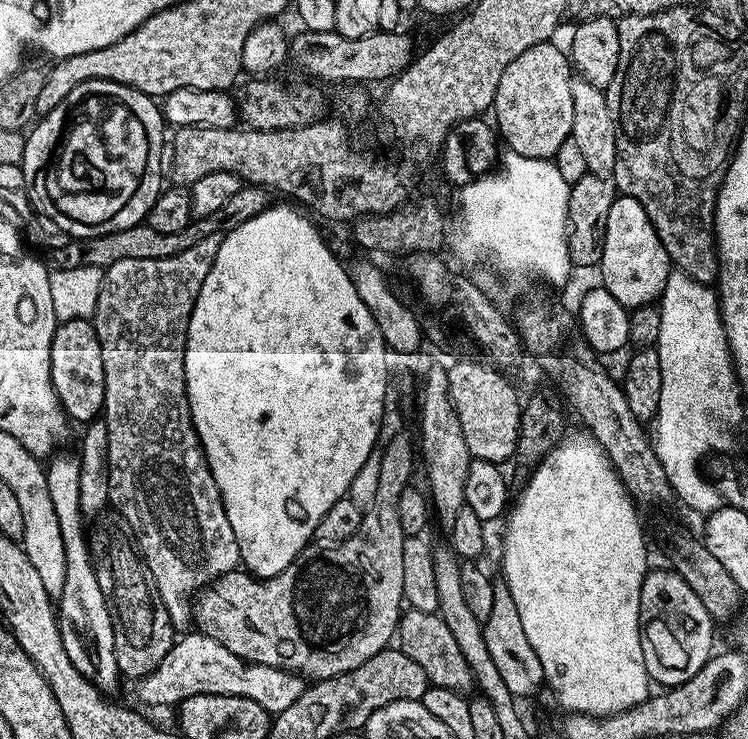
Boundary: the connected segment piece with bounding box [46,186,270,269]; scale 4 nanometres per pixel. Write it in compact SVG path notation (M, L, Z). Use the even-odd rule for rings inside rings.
M242 186L226 206L222 206L214 214L197 216L192 223L186 226L186 230L178 230L174 234L161 234L154 230L147 222L135 224L126 230L118 230L114 234L99 236L93 240L76 240L69 242L65 248L53 248L47 253L47 263L53 269L77 268L83 264L93 264L95 268L106 269L114 262L122 262L126 258L138 258L139 260L157 260L158 258L170 258L174 254L182 254L182 250L190 250L190 246L198 246L202 238L210 238L210 234L225 234L234 231L242 222L250 222L258 214L262 214L270 206L269 193L263 188L255 186Z

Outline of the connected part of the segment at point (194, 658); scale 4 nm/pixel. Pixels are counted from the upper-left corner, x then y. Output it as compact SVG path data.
M201 632L185 633L184 638L180 637L173 643L169 650L162 658L162 662L143 679L135 683L136 694L140 701L150 706L178 706L186 698L196 696L236 696L240 699L252 700L262 706L269 715L275 716L292 706L294 702L301 697L305 690L305 679L299 673L288 672L284 668L262 666L261 664L249 664L236 654L230 653L226 646L222 646L214 638Z

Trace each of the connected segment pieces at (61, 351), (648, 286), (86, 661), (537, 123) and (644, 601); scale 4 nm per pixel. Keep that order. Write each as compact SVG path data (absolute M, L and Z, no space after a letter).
M65 320L57 323L56 333L50 350L50 378L60 399L60 405L68 415L69 421L87 426L97 419L104 410L104 371L102 370L102 346L98 342L95 323L87 320Z
M617 195L610 206L610 218L606 218L606 238L602 246L602 258L598 265L599 283L622 306L629 310L647 304L656 304L664 295L664 287L674 265L642 206L629 196Z
M53 455L47 461L46 471L50 502L54 502L58 526L62 529L62 542L66 546L66 583L58 597L62 646L66 646L66 655L70 657L70 662L74 662L74 668L80 674L101 692L112 694L116 683L121 683L122 677L114 654L114 626L110 610L100 585L94 554L88 550L88 540L84 537L86 517L82 514L82 490L78 488L80 461L75 455L60 455Z
M556 42L530 46L530 50L518 54L518 58L502 70L491 111L496 112L494 124L507 151L539 160L555 157L558 146L571 136L574 126L574 94L570 94L573 79L569 53L565 49L563 52Z
M653 567L644 576L640 595L640 641L649 681L656 680L665 689L676 688L694 678L714 655L712 615L694 590L671 567Z

